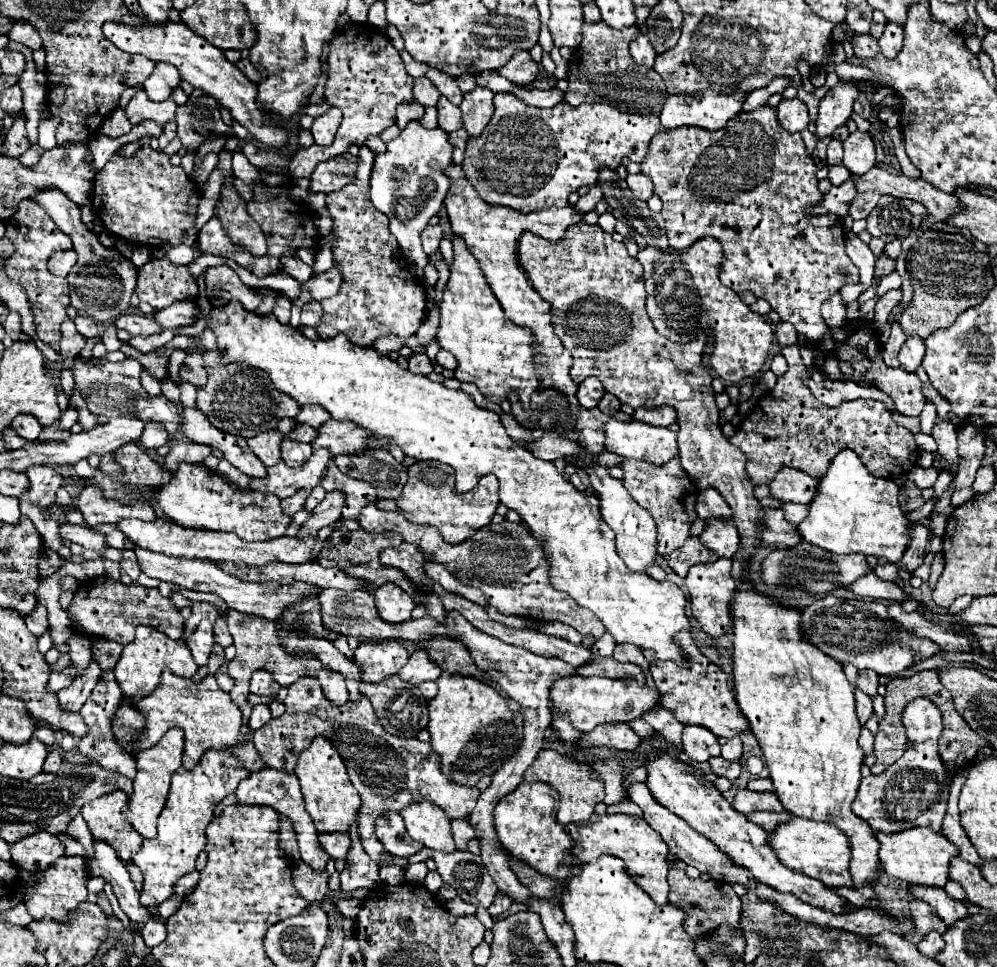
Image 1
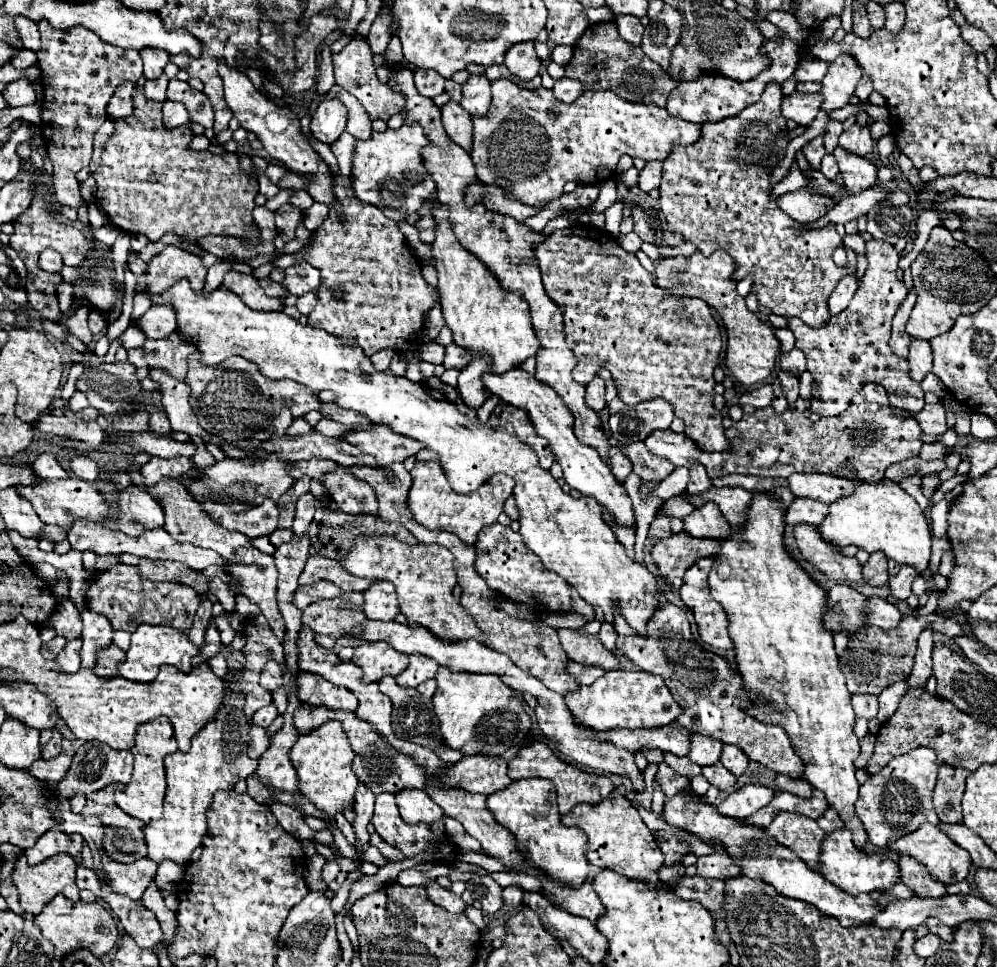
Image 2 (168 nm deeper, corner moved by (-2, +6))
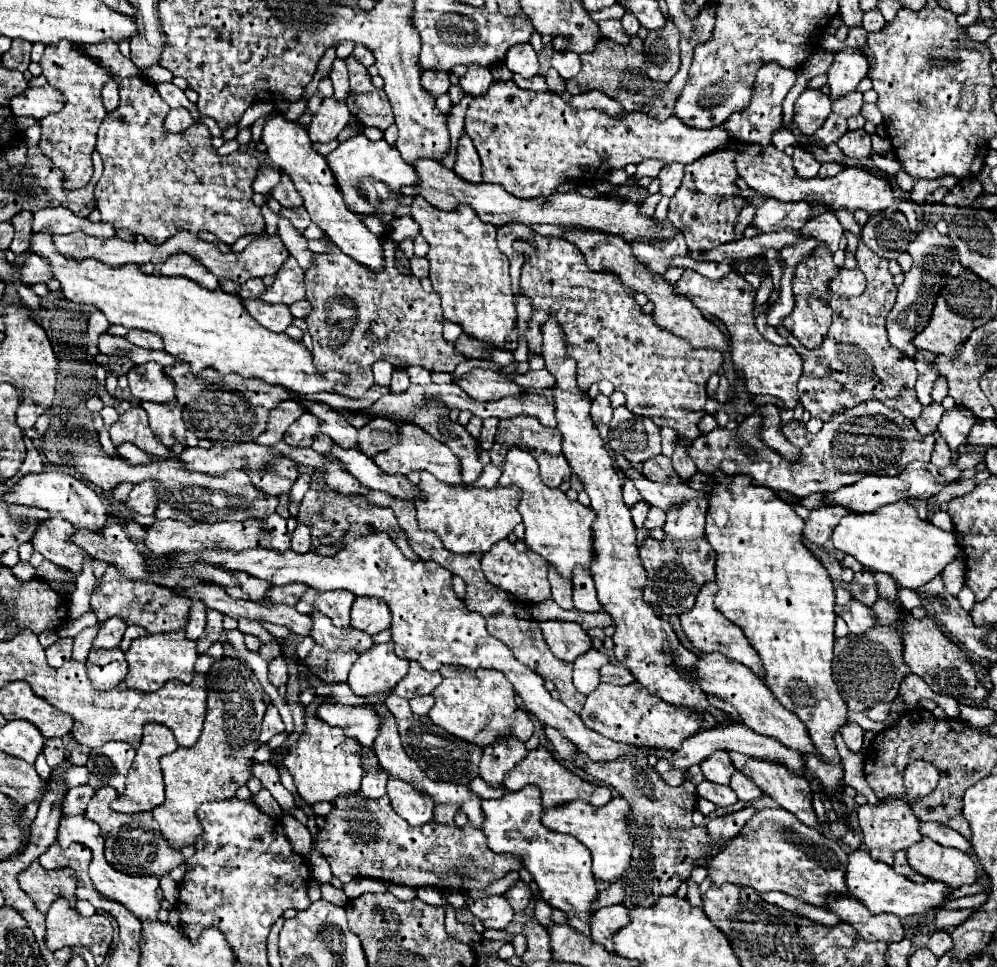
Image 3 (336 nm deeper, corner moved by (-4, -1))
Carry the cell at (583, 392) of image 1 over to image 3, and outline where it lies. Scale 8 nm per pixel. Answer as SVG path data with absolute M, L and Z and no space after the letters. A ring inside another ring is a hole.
M597 394L597 398L591 402L591 418L595 424L609 424L611 420L611 404L609 398L603 394Z

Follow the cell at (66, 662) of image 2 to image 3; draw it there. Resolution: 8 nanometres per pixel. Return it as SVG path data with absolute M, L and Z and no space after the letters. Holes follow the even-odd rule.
M93 626L93 628L85 628L85 630L81 630L81 632L75 636L75 642L73 642L73 656L71 656L73 662L85 664L95 634L97 634L97 626Z

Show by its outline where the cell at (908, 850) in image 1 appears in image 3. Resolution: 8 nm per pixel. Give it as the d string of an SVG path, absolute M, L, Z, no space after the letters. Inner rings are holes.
M923 838L905 850L909 864L929 880L939 880L949 884L949 888L959 888L963 884L973 884L977 878L975 862L969 854L945 848L931 838Z

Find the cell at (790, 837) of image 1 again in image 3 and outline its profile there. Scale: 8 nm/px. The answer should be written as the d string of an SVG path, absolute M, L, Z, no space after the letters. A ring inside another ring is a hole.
M853 850L849 854L845 884L849 888L849 894L855 900L859 900L861 904L865 904L873 914L889 912L889 914L895 914L899 918L915 916L915 914L927 914L929 908L943 906L949 892L951 892L947 884L941 884L935 880L927 880L925 884L915 884L909 878L897 874L889 864L873 860L869 856L869 852L865 852L865 850Z

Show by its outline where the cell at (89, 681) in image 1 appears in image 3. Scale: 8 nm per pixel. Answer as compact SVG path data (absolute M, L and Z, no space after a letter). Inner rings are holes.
M109 618L105 622L99 624L99 632L93 640L93 648L117 648L121 638L123 638L123 632L125 632L125 622L121 618Z

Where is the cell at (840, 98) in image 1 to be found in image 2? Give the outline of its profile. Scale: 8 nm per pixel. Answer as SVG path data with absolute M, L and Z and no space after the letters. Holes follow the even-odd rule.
M839 55L833 63L829 63L827 75L823 77L823 111L831 113L833 109L845 107L849 103L849 97L855 93L855 87L863 75L863 69L859 69L859 63L851 55Z

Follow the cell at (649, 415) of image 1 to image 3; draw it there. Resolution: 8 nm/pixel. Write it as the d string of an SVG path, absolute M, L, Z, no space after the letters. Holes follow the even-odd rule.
M625 406L613 410L607 438L607 446L633 464L641 464L661 452L659 426L645 416L633 416Z

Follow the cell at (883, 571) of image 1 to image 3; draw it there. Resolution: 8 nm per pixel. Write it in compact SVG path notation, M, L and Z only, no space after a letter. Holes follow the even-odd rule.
M863 568L861 572L855 574L853 578L853 598L861 600L863 604L875 604L875 600L879 598L877 596L877 582L875 582L875 576L871 570Z

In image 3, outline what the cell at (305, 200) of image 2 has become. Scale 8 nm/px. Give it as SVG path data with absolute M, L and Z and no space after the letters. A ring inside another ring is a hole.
M285 174L281 176L281 184L277 184L277 188L273 188L271 196L275 200L279 200L279 204L283 208L299 208L299 206L303 206L303 200L301 200L299 192L293 188L293 182Z

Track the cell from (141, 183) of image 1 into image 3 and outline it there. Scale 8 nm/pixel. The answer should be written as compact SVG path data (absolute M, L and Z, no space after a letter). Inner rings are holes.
M93 44L93 48L81 48L105 64L113 76L117 76L115 82L119 84L121 92L119 108L105 116L97 134L97 152L103 158L105 170L95 186L95 204L103 222L111 222L115 230L125 228L135 234L143 234L151 244L161 244L179 230L187 230L191 234L211 232L225 244L235 244L235 240L245 234L261 234L265 230L265 220L261 208L253 204L253 180L261 166L259 160L253 154L243 152L241 168L239 164L233 164L231 158L219 156L211 146L211 134L205 124L193 124L179 134L167 132L163 120L169 112L169 106L165 100L161 100L155 86L145 82L139 68L119 52L117 44Z

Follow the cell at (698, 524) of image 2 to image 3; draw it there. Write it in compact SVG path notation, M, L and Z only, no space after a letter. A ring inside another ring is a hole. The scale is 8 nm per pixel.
M689 500L667 512L667 522L663 526L665 534L673 538L705 538L705 516L707 500Z

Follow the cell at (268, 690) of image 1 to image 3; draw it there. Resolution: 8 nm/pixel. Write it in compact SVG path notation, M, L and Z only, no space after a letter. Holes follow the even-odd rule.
M277 658L269 664L269 682L279 688L281 684L285 684L285 660Z

